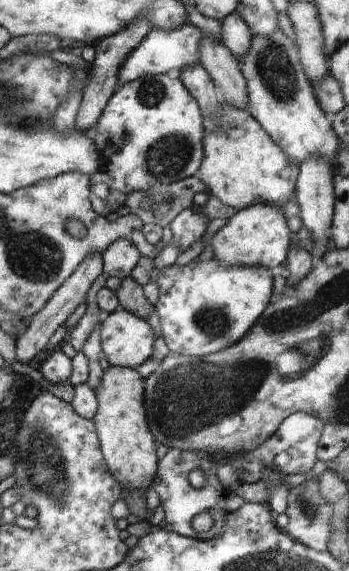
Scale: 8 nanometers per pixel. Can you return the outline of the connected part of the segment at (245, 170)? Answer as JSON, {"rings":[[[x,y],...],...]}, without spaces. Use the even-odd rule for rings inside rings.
{"rings":[[[224,101],[220,105],[225,114],[222,125],[204,122],[205,158],[197,172],[199,180],[207,187],[208,194],[216,196],[232,209],[245,209],[246,206],[263,203],[279,205],[281,208],[297,193],[299,164],[292,163],[281,152],[278,143],[267,134],[250,111]]]}

